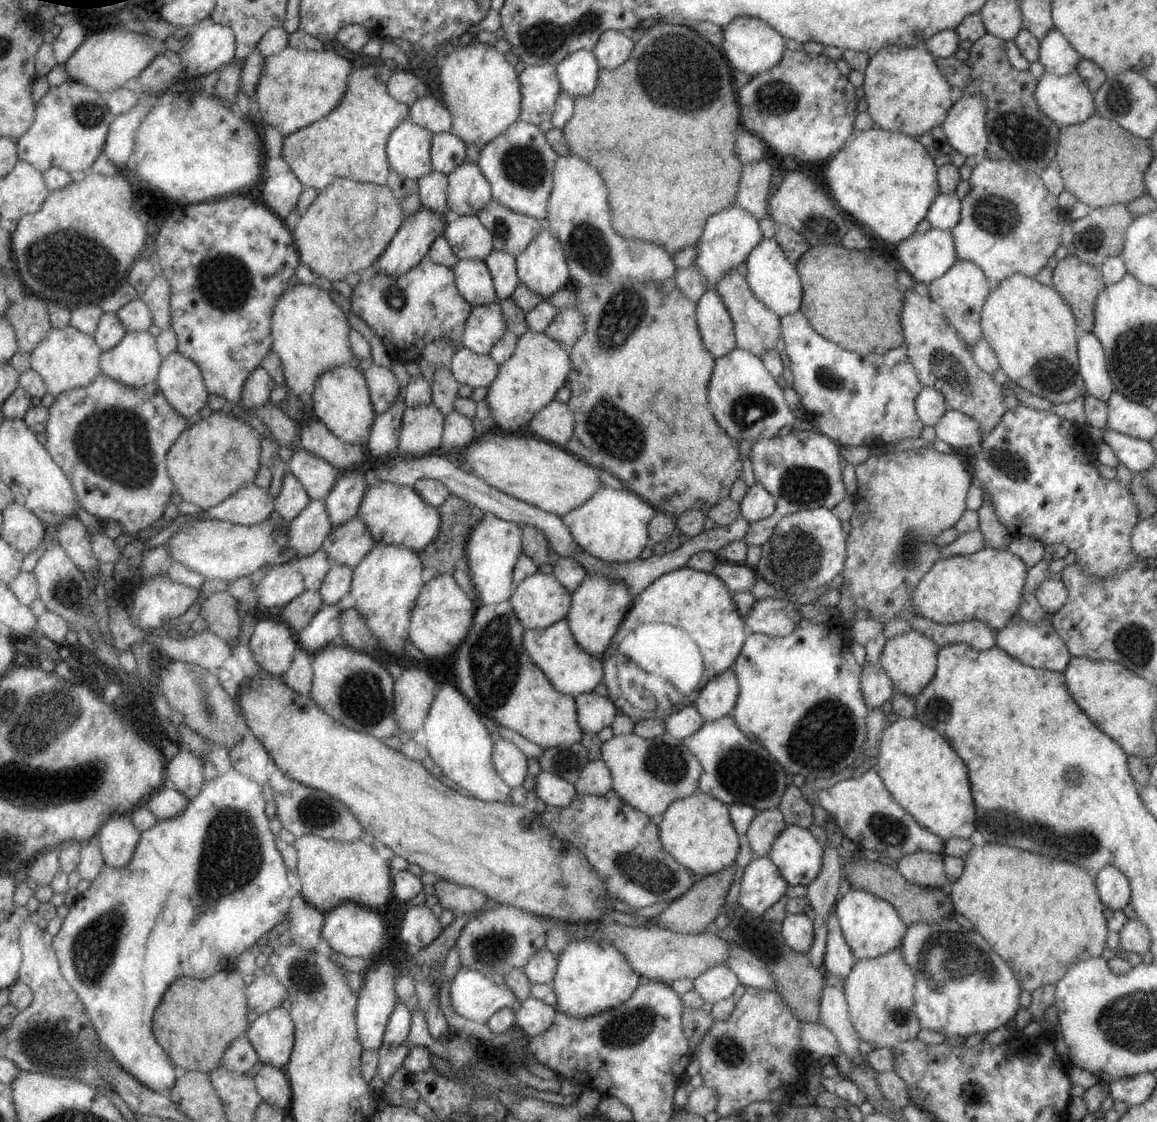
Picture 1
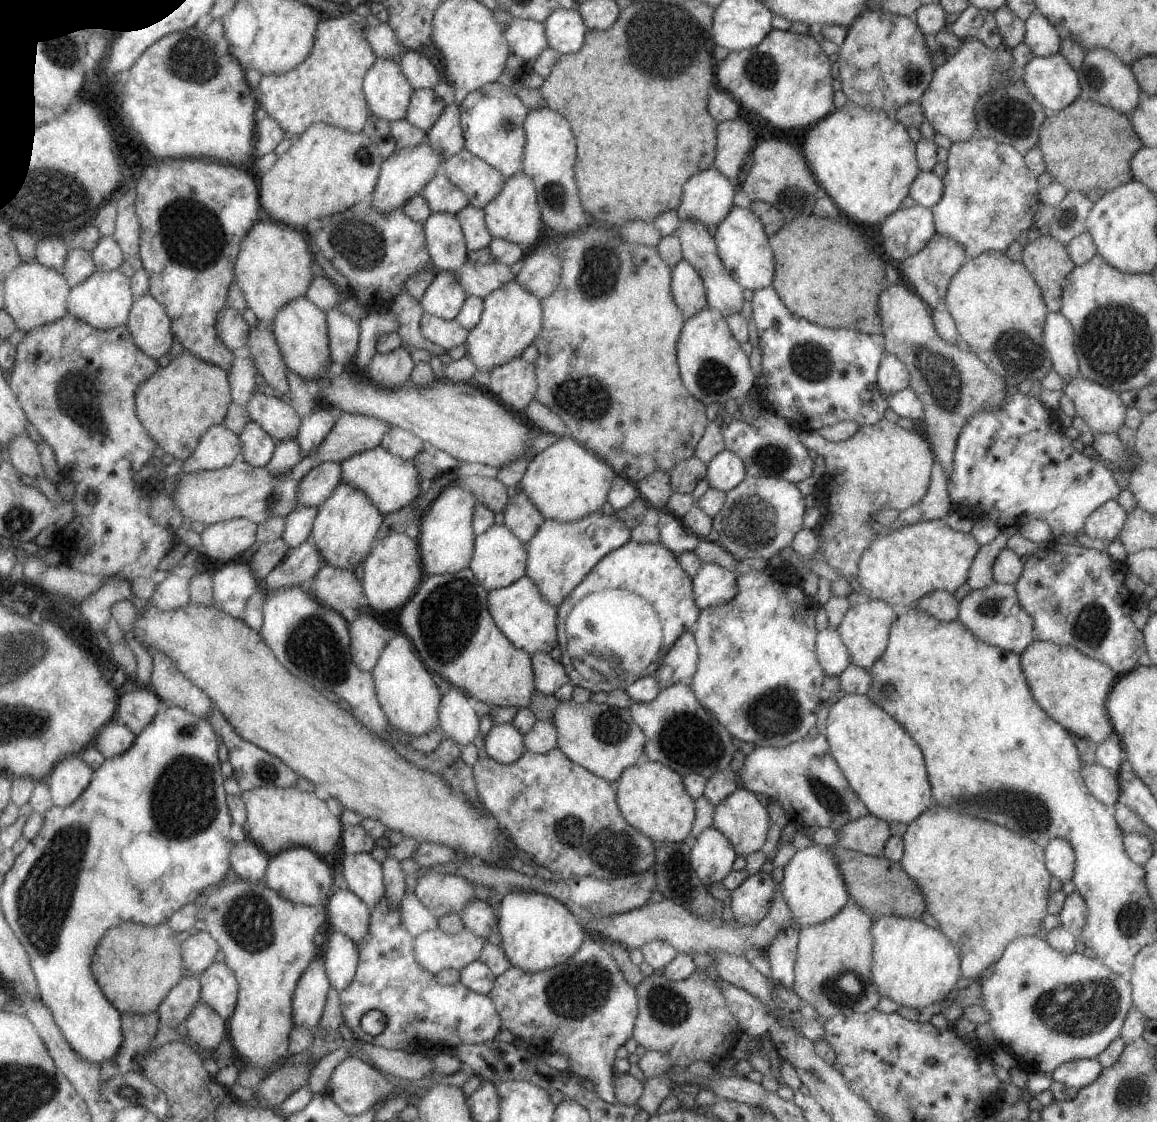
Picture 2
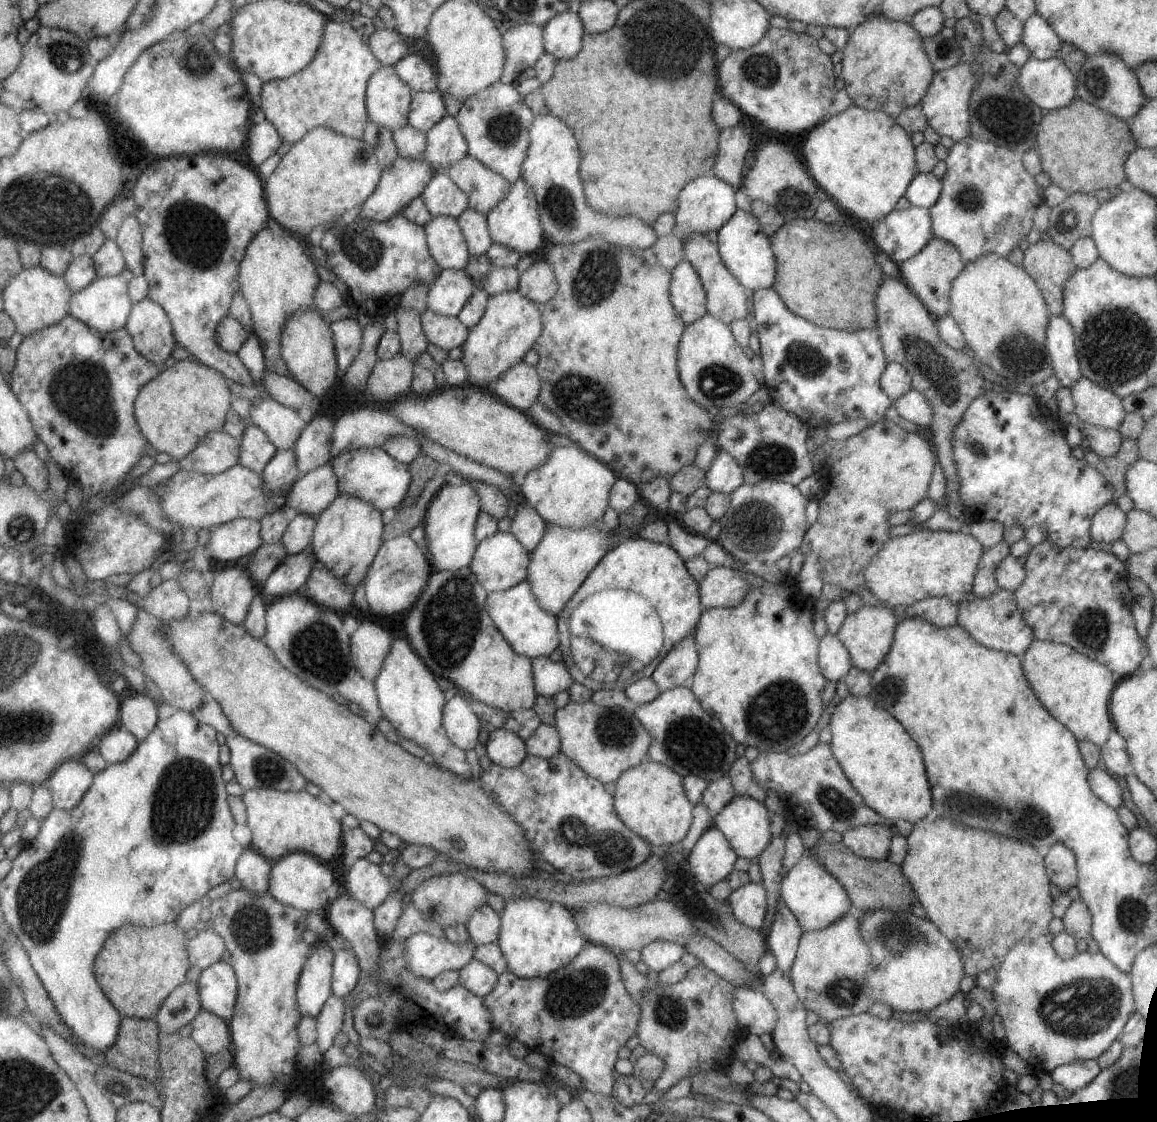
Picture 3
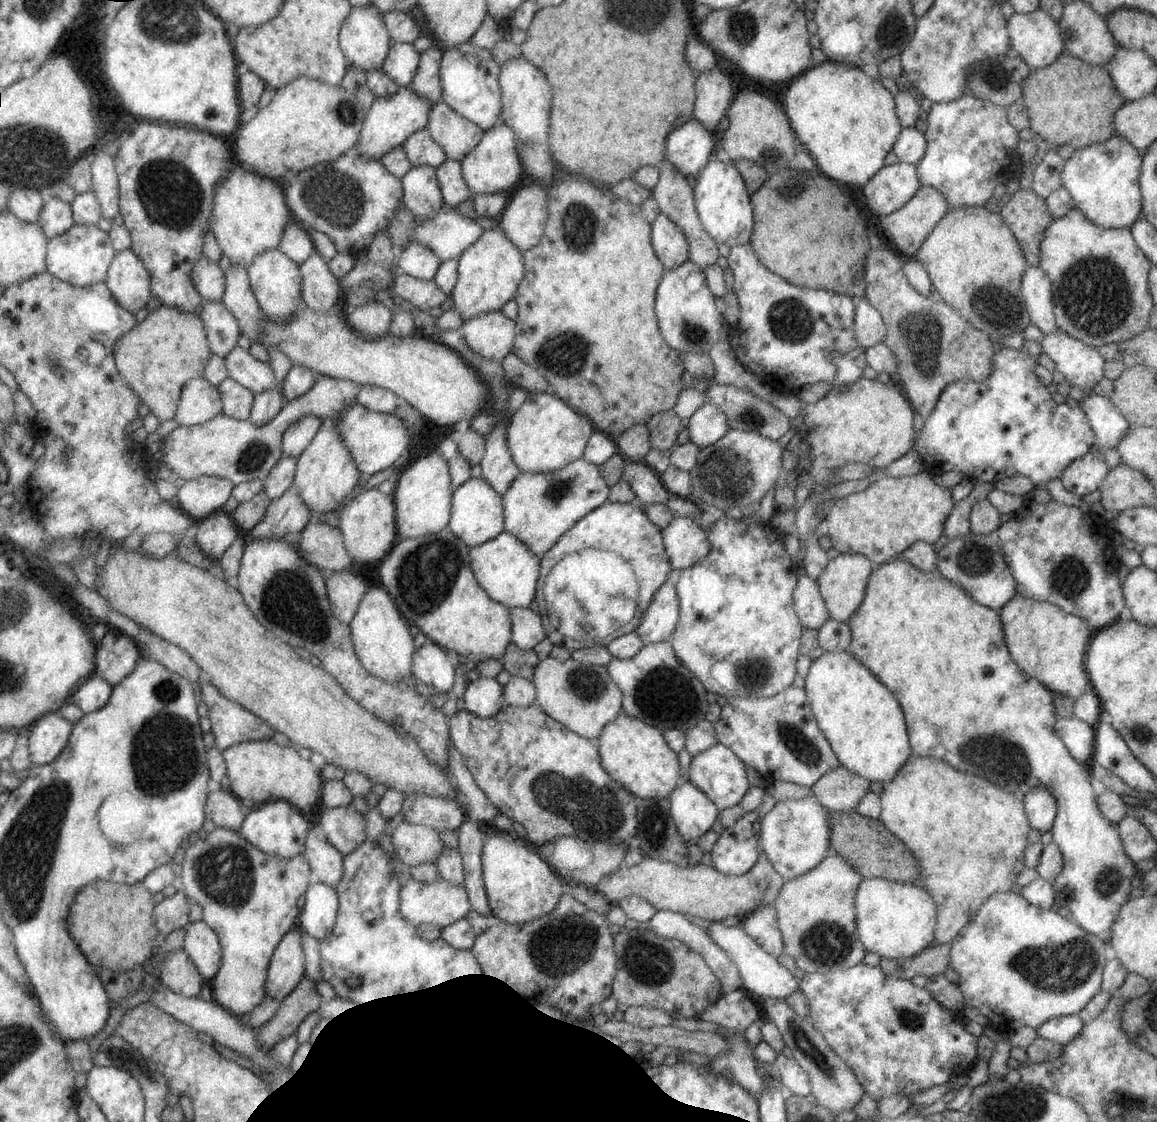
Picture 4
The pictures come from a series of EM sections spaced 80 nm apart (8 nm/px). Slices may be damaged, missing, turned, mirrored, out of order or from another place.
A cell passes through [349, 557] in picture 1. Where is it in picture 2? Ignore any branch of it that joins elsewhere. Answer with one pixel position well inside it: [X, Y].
[318, 487]

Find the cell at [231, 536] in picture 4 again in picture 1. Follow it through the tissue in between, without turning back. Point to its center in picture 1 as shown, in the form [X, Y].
[273, 644]

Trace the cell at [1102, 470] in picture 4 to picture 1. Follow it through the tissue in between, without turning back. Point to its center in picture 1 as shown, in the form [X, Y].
[1147, 539]

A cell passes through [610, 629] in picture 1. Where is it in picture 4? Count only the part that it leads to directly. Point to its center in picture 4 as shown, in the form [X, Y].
[538, 507]

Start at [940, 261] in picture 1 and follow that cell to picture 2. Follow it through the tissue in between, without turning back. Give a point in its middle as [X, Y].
[907, 231]

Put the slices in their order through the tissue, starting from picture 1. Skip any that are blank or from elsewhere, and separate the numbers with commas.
1, 3, 2, 4

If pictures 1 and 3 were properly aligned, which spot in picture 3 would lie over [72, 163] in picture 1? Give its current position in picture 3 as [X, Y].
[51, 109]

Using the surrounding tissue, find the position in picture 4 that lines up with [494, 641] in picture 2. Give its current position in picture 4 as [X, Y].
[474, 599]

